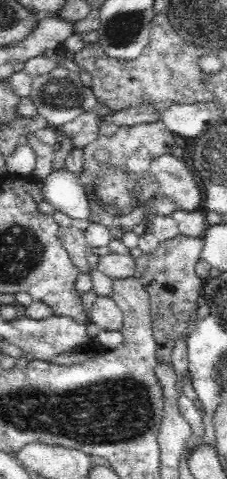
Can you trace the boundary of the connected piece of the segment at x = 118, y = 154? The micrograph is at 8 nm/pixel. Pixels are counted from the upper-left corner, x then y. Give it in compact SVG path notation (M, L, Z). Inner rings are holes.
M158 120L157 122L151 124L140 124L137 126L120 126L118 128L118 131L116 131L114 135L108 135L108 136L100 135L98 139L94 140L94 142L88 144L88 146L83 148L84 165L82 172L80 172L79 178L82 182L82 185L84 186L89 201L89 207L91 212L89 216L89 222L95 222L96 224L102 223L108 229L108 232L111 234L111 237L116 240L121 240L122 236L124 236L126 232L130 232L130 230L139 228L140 222L142 222L142 220L144 219L144 210L147 207L151 206L152 203L151 199L156 198L161 191L155 176L152 174L151 164L157 157L171 154L177 148L180 141L175 138L175 135L178 134L174 134L170 130L168 130L168 128L164 124L164 120ZM100 148L108 149L108 152L110 153L110 158L108 158L108 160L106 160L104 163L98 163L96 162L96 160L94 160L94 152Z

